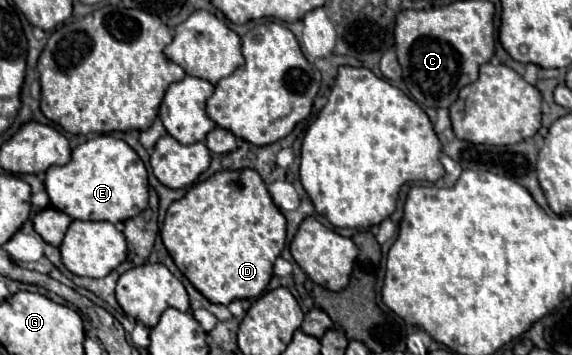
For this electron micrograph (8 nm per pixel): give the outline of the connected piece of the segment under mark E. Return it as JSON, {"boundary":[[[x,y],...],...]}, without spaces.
{"boundary":[[[110,134],[94,136],[72,150],[72,160],[64,166],[50,166],[44,180],[52,206],[74,220],[124,222],[138,216],[148,206],[148,172],[140,156],[120,138]]]}

